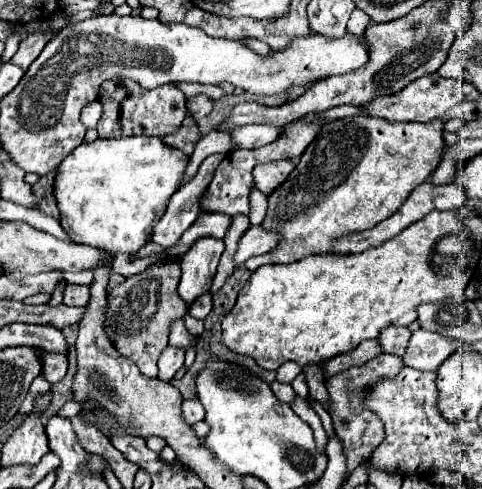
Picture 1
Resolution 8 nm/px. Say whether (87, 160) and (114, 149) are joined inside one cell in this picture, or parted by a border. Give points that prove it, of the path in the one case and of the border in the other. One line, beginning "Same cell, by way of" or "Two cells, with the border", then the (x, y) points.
Same cell, by way of (101, 158)

